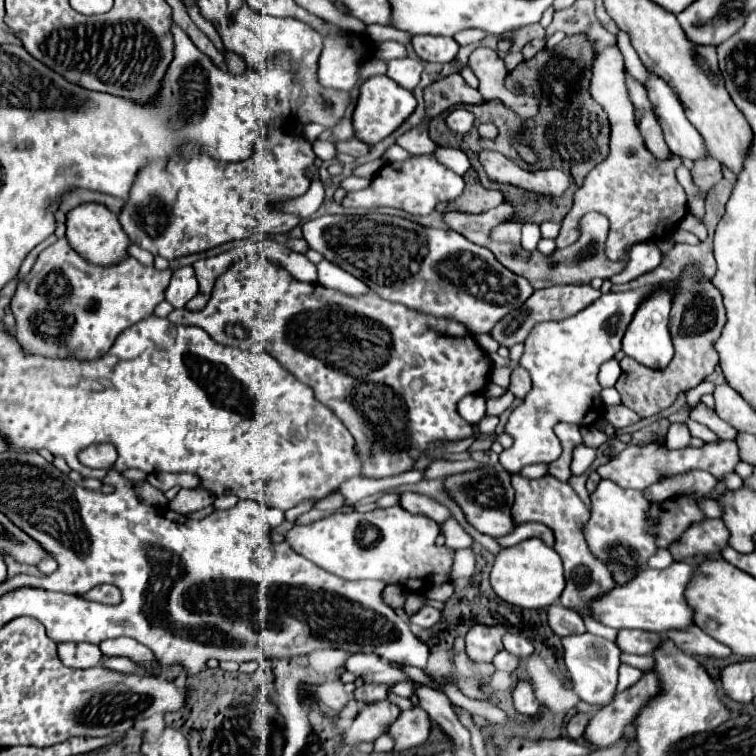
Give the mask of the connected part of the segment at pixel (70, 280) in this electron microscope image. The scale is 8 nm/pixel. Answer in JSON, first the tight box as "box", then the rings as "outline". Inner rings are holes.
{"box":[11,238,171,358],"outline":[[[61,238],[39,254],[33,270],[17,286],[11,300],[11,310],[17,320],[15,336],[33,354],[99,358],[125,328],[153,314],[155,306],[165,300],[163,292],[169,280],[171,270],[159,272],[141,266],[131,256],[113,268],[91,266]]]}

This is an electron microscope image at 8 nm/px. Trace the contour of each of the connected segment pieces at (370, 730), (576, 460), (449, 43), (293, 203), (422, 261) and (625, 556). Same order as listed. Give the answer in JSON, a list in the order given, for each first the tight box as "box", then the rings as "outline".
[{"box":[343,700,401,746],"outline":[[[389,700],[365,704],[353,720],[351,728],[343,734],[345,742],[349,746],[357,746],[359,742],[373,742],[389,728],[389,724],[399,716],[399,712],[401,708]]]},{"box":[571,444,597,476],"outline":[[[585,444],[575,446],[573,460],[571,460],[571,472],[575,476],[583,474],[591,466],[591,462],[595,460],[595,452],[597,452],[597,448],[591,448],[591,446],[585,446]]]},{"box":[411,36,459,62],"outline":[[[413,36],[411,44],[415,54],[425,62],[451,62],[459,50],[459,44],[453,38],[439,38],[439,36]]]},{"box":[283,180,323,218],"outline":[[[313,180],[311,182],[311,188],[303,196],[285,202],[283,204],[283,210],[285,212],[295,212],[301,218],[309,218],[311,214],[315,214],[319,210],[321,202],[323,202],[323,186],[321,186],[321,180]]]},{"box":[303,216,533,332],"outline":[[[319,216],[303,224],[303,238],[307,240],[311,250],[321,252],[329,262],[363,280],[381,298],[399,302],[421,314],[451,318],[455,322],[461,322],[469,332],[489,332],[489,328],[493,328],[493,324],[497,324],[501,316],[509,314],[515,308],[521,308],[521,304],[533,294],[533,286],[525,278],[499,264],[487,248],[469,242],[465,236],[453,230],[427,228],[399,216]]]},{"box":[585,480,657,584],"outline":[[[601,480],[591,494],[591,518],[585,526],[585,540],[589,544],[589,550],[597,558],[605,560],[617,584],[631,580],[641,568],[647,568],[649,556],[657,552],[653,536],[647,532],[647,526],[651,526],[651,522],[647,520],[647,510],[649,500],[645,500],[643,492],[619,488],[611,480]]]}]

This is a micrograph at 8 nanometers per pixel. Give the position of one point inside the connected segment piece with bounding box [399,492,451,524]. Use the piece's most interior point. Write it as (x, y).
(415, 503)

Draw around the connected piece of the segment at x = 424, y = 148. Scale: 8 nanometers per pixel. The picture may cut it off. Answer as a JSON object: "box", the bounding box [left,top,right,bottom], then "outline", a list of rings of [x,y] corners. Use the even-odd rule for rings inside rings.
{"box":[397,128,437,154],"outline":[[[413,128],[413,130],[405,132],[403,136],[397,138],[397,144],[401,148],[405,148],[409,154],[429,154],[437,148],[437,144],[429,138],[427,130],[423,130],[423,128]]]}

